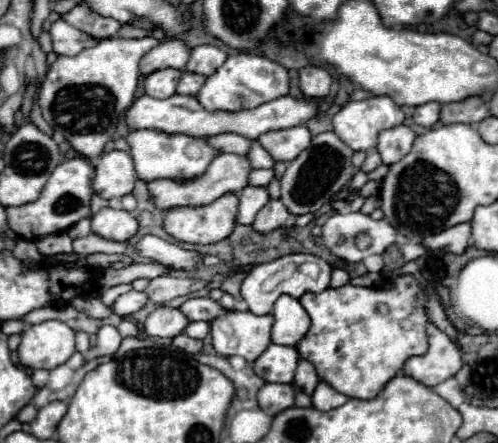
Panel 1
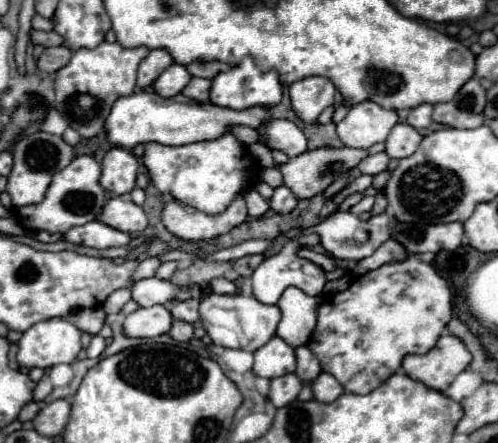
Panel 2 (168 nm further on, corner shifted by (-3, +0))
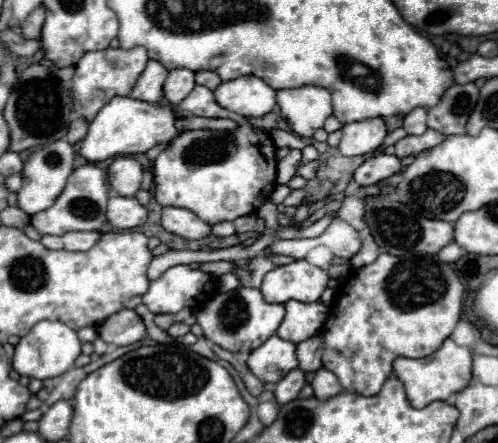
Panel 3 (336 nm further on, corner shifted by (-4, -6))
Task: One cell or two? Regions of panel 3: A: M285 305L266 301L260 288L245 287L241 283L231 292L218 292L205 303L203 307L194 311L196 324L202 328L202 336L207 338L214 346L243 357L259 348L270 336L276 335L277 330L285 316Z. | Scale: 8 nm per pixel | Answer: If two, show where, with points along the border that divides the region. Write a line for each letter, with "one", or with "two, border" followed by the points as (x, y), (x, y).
A: one

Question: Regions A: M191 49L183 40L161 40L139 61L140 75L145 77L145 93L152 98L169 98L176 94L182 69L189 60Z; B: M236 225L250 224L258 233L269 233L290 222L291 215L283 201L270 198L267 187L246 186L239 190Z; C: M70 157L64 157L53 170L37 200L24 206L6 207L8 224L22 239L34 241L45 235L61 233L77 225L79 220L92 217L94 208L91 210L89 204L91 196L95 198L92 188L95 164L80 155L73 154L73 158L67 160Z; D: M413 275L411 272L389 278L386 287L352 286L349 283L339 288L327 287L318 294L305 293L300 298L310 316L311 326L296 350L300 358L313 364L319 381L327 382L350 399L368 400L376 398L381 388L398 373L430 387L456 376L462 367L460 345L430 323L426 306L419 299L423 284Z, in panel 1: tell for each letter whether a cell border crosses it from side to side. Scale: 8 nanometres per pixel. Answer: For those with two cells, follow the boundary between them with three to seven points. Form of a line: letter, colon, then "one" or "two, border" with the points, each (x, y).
A: two, border (181, 69), (163, 67), (149, 73), (145, 77)
B: two, border (269, 197), (258, 210), (251, 222), (252, 224)
C: one
D: two, border (429, 322), (425, 330), (426, 350), (409, 357), (402, 365), (402, 372)

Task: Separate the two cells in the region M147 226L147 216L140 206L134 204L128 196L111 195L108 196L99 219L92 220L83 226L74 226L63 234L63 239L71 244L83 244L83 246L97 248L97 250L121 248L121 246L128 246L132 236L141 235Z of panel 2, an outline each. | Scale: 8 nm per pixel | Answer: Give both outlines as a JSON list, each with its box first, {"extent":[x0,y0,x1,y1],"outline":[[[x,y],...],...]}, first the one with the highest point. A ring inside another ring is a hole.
[{"extent":[99,196,148,236],"outline":[[[108,196],[99,220],[105,226],[132,236],[141,235],[148,226],[144,210],[134,204],[128,196]]]},{"extent":[63,219,132,250],"outline":[[[99,219],[92,220],[83,226],[74,226],[63,234],[66,242],[83,244],[97,250],[126,247],[130,244],[131,238],[132,235],[112,229],[111,226],[105,226]]]}]

